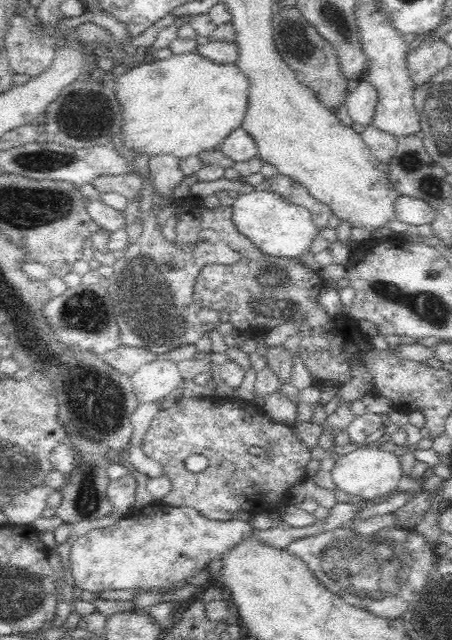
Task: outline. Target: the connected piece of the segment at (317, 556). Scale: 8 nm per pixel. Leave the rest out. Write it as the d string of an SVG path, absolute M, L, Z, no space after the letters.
M352 524L323 528L313 536L303 536L289 544L288 549L308 566L315 578L351 606L365 609L373 616L401 619L423 588L427 586L433 568L434 555L427 539L414 529L384 527L370 535L363 535Z

